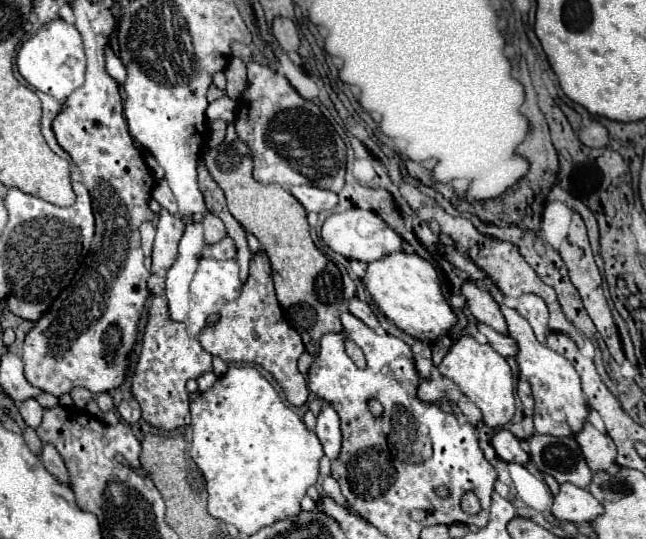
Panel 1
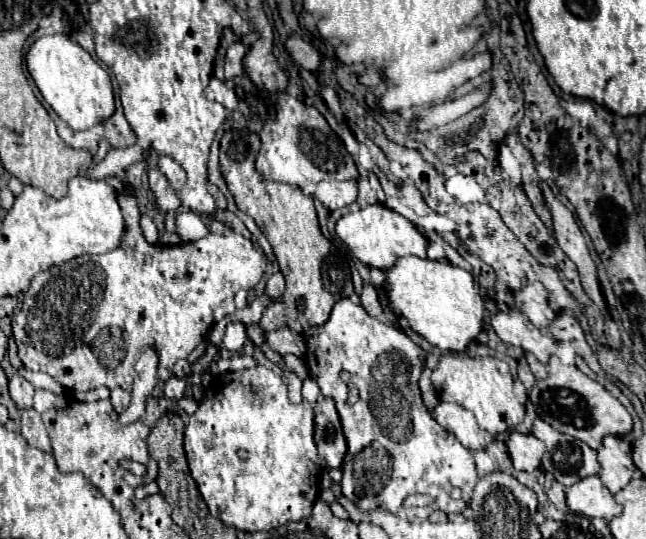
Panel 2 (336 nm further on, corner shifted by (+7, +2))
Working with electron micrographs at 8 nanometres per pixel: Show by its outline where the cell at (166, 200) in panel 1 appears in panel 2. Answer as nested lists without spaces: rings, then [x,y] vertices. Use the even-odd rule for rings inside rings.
[[[161,155],[161,157],[159,157],[159,163],[157,163],[157,169],[169,179],[169,183],[171,183],[171,187],[173,187],[175,191],[179,191],[179,189],[185,185],[185,181],[187,181],[185,171],[183,171],[183,169],[179,167],[179,163],[175,163],[171,157]]]

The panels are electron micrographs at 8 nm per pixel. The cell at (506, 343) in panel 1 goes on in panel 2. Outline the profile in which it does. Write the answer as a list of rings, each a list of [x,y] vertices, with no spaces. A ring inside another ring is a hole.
[[[525,353],[525,359],[527,359],[527,363],[529,363],[529,367],[531,367],[533,375],[535,375],[535,379],[545,379],[545,377],[547,377],[547,369],[545,369],[545,365],[539,363],[531,353]]]

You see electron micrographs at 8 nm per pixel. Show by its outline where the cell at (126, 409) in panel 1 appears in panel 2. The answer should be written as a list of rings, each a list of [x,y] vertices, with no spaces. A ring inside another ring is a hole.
[[[113,387],[111,389],[111,403],[117,413],[123,413],[129,407],[129,393],[123,391],[121,387]]]

